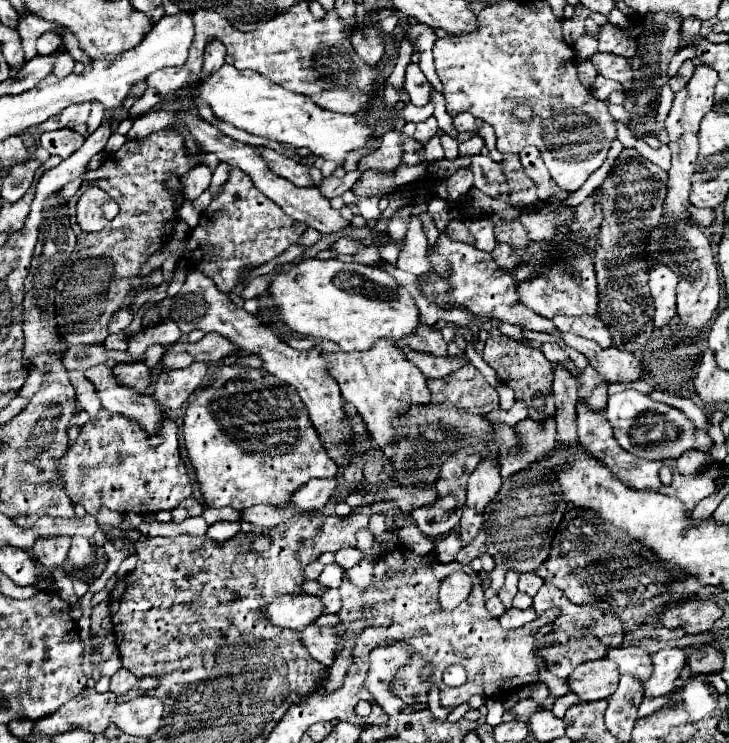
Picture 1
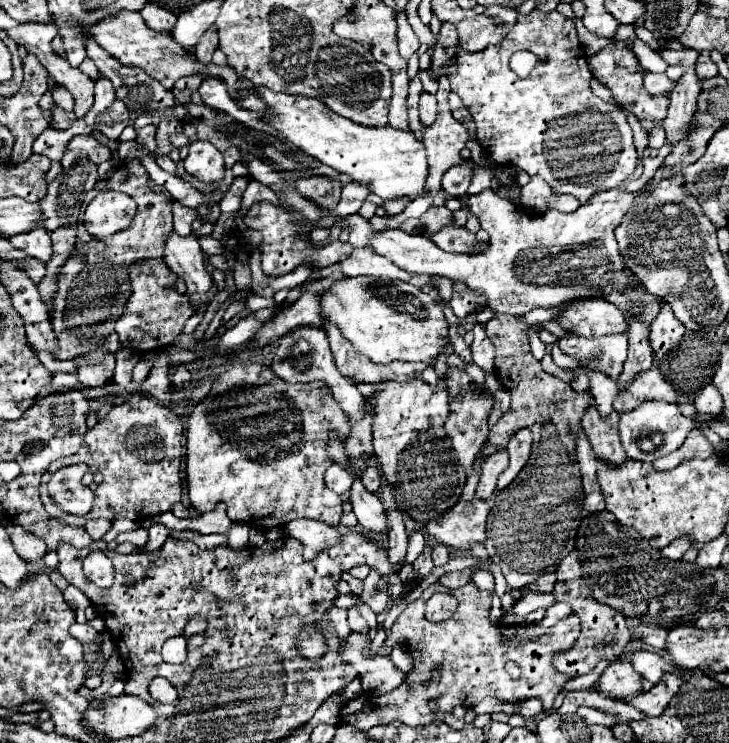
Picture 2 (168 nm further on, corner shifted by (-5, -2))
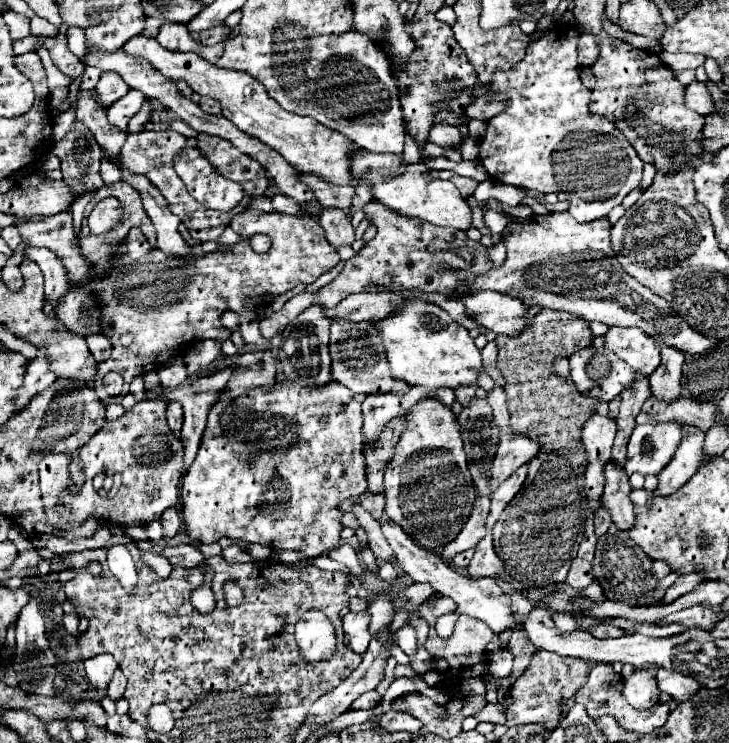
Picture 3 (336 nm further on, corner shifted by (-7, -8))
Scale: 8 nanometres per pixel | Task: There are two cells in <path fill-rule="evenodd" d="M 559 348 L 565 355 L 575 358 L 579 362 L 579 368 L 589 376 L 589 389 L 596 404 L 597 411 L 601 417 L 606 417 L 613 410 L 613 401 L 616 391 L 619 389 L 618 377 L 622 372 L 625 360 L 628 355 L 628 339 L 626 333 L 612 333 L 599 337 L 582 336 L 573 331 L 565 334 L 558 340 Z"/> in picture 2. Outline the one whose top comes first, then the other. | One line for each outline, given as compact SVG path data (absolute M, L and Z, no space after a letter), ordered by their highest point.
M573 331L558 340L565 355L575 358L580 365L591 371L604 372L608 377L618 379L628 355L626 333L612 333L599 337L582 336Z
M578 366L589 376L589 389L601 417L606 417L613 410L613 401L619 389L618 379L610 378L604 372L591 371L588 367Z

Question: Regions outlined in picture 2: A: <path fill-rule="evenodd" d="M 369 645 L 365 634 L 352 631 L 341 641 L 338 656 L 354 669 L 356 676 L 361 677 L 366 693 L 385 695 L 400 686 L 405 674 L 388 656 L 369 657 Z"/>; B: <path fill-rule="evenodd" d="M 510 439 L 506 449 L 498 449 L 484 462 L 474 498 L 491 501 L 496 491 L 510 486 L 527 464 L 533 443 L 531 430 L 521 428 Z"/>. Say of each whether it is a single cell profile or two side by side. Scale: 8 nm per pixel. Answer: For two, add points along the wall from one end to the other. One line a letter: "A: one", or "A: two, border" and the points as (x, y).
A: one
B: two, border (506, 449), (509, 461), (508, 465), (498, 476), (496, 490)

